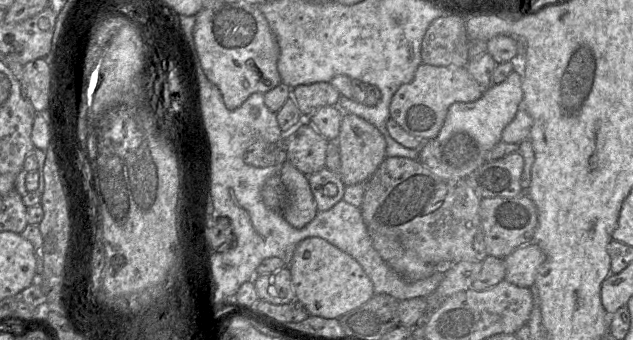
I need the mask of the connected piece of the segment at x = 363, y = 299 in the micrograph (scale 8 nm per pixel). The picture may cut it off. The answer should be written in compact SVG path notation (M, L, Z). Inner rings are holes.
M309 237L301 241L288 267L296 301L311 316L339 319L364 305L375 294L373 283L361 265L320 237Z

